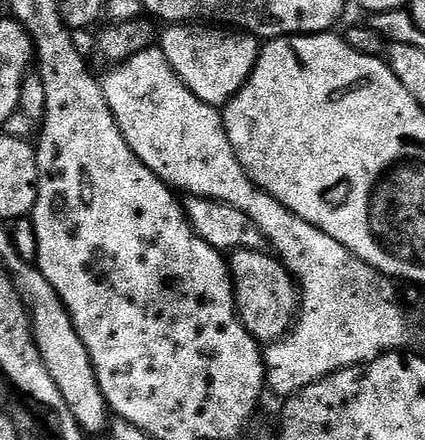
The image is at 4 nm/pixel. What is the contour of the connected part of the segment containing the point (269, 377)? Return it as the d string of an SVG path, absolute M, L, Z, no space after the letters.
M159 48L138 52L138 56L130 56L130 60L111 67L107 73L102 78L106 104L110 104L110 112L134 156L138 156L138 160L142 160L142 164L146 164L146 168L150 168L150 172L154 172L154 176L158 176L167 186L177 191L185 190L183 193L188 196L212 198L215 202L225 202L246 212L246 216L258 224L265 239L276 248L275 253L289 274L298 279L300 308L296 320L284 337L277 342L267 343L263 351L264 380L271 393L273 390L280 400L287 400L302 388L334 372L365 365L383 354L400 352L407 347L404 345L408 342L408 318L396 303L396 290L392 287L395 285L385 275L358 260L358 256L342 248L338 240L330 240L326 232L294 216L294 212L287 210L252 181L230 144L223 113L217 107L198 100L198 96L186 88L184 81L170 68L170 60L166 60Z

